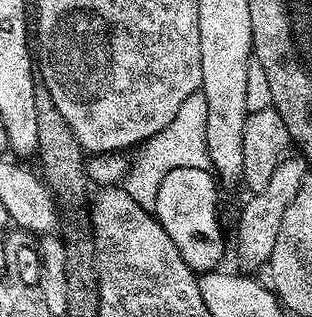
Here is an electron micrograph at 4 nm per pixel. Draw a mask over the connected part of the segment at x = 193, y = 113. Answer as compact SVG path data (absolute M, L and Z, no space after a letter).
M201 91L190 94L185 99L169 125L139 145L130 160L124 176L123 186L129 197L147 210L154 210L157 190L165 179L166 173L179 168L209 169L211 159L208 156L208 145L205 141L205 124L208 121L208 102Z

